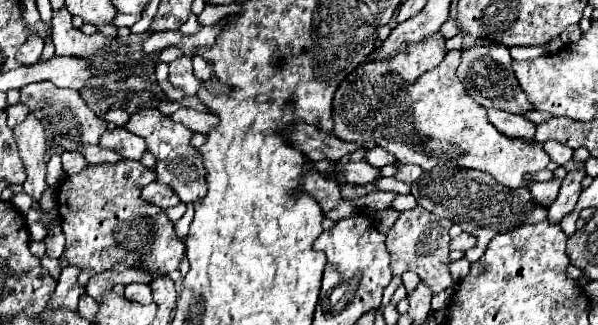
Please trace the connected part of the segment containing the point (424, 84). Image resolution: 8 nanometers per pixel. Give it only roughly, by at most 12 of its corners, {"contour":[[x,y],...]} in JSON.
{"contour":[[460,50],[378,100],[378,60],[336,90],[334,136],[402,164],[486,170],[508,188],[550,162],[486,122]]}

